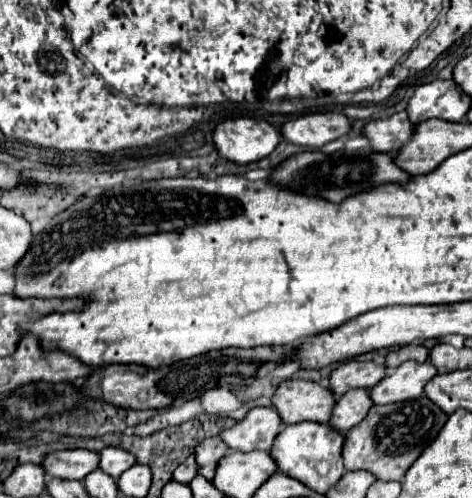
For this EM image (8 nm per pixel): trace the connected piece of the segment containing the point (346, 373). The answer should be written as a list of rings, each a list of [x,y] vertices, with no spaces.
[[[348,361],[332,371],[330,375],[330,389],[336,397],[344,395],[348,389],[364,387],[370,389],[378,385],[386,377],[386,365],[378,365],[374,361]]]

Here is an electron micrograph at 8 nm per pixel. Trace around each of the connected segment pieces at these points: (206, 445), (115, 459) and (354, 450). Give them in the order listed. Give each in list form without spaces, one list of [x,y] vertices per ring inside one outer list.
[[[208,437],[196,447],[196,461],[200,465],[200,475],[206,479],[214,479],[218,461],[228,453],[228,445],[222,441],[222,437]]]
[[[104,447],[100,451],[100,469],[118,479],[126,469],[136,465],[136,457],[120,447]]]
[[[426,395],[396,405],[374,405],[368,417],[346,433],[346,445],[342,453],[344,467],[346,471],[366,469],[382,481],[402,481],[410,465],[436,439],[446,419],[448,415]]]

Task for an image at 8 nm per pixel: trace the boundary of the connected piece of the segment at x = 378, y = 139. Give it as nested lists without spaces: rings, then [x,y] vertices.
[[[406,111],[394,113],[386,119],[368,121],[362,135],[370,141],[370,149],[376,153],[396,153],[404,141],[412,135],[414,125],[408,121]]]

